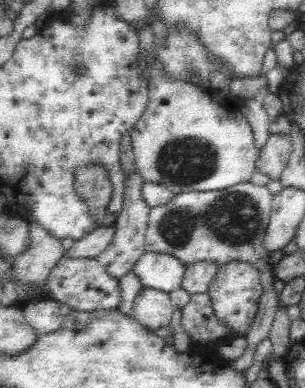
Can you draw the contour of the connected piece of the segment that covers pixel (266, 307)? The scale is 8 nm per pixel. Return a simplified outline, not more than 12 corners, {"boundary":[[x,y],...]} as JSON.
{"boundary":[[241,182],[154,206],[144,249],[246,262],[263,292],[245,335],[245,372],[279,308],[265,234],[274,194]]}

